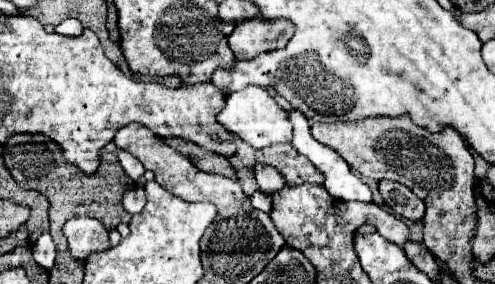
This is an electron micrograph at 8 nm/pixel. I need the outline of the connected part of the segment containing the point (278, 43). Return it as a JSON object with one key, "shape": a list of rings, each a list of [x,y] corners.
{"shape":[[[251,18],[235,26],[229,38],[229,48],[237,60],[251,60],[259,54],[285,48],[293,36],[293,24],[287,20],[267,22],[263,18]]]}

